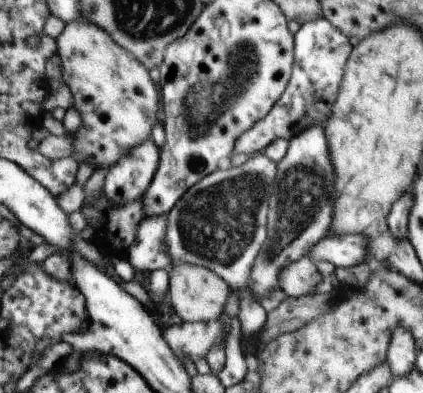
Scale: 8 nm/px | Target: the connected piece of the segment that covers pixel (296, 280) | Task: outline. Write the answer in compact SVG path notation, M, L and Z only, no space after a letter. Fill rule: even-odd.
M308 256L298 262L292 262L287 269L280 274L280 289L288 297L303 297L314 294L323 281L322 271Z

